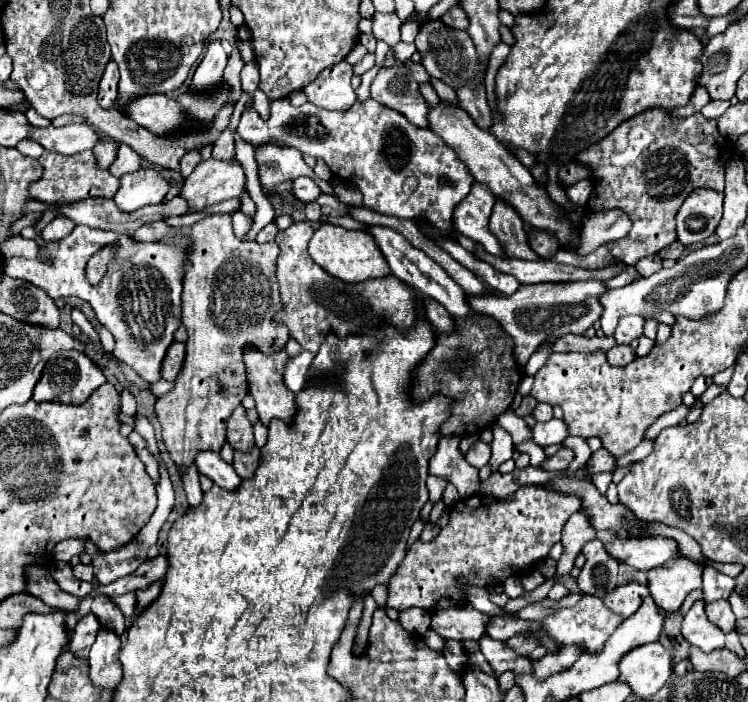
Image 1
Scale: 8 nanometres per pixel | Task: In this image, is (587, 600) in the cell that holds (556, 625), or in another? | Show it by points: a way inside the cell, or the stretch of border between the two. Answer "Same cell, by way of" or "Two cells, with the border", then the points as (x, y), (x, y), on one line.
Same cell, by way of (564, 615)

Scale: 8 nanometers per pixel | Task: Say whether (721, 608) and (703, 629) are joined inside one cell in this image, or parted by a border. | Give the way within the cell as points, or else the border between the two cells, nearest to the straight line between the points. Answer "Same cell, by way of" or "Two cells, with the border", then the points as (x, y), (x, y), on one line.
Two cells, with the border (705, 604), (705, 610), (708, 619), (712, 623), (714, 623), (716, 627), (722, 629), (724, 633), (727, 633)

